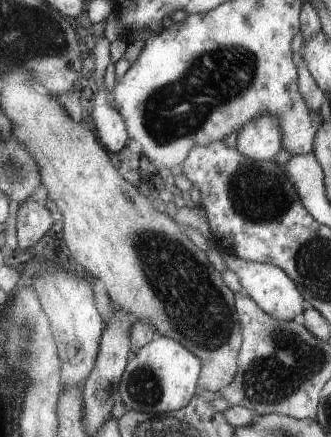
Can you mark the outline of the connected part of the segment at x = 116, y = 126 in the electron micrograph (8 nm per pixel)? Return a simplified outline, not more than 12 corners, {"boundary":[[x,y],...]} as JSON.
{"boundary":[[109,103],[94,105],[101,146],[119,154],[132,145],[121,115]]}

